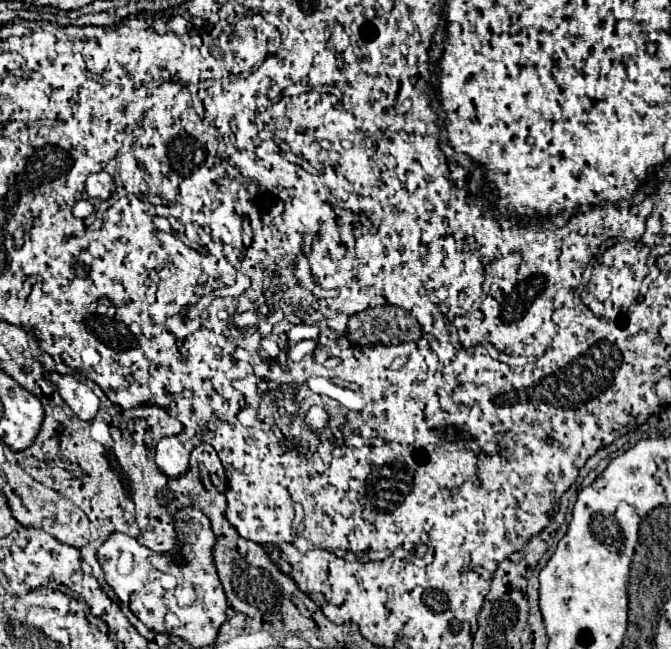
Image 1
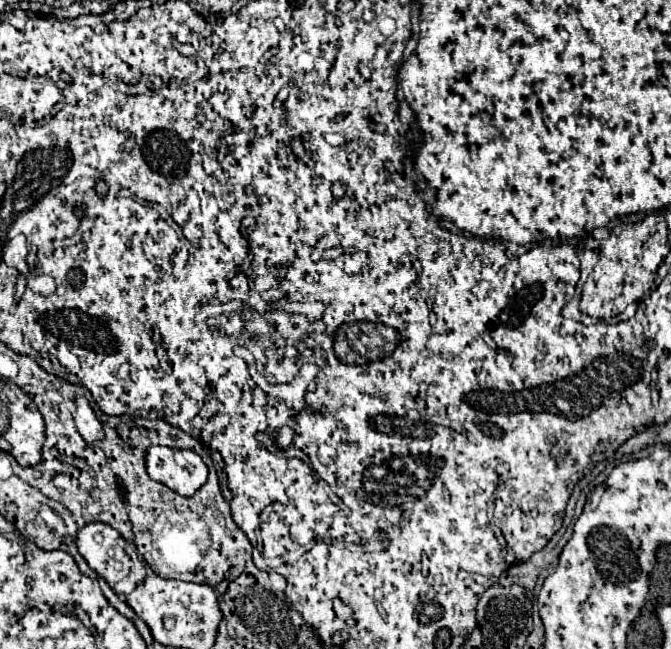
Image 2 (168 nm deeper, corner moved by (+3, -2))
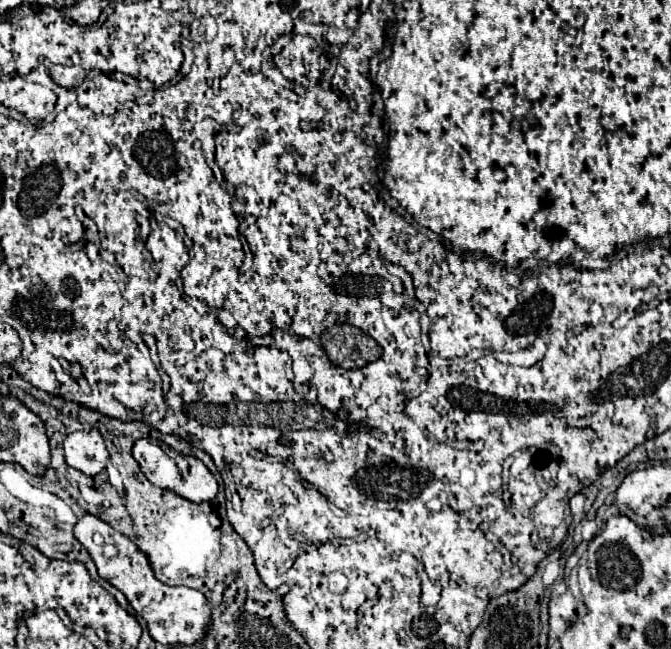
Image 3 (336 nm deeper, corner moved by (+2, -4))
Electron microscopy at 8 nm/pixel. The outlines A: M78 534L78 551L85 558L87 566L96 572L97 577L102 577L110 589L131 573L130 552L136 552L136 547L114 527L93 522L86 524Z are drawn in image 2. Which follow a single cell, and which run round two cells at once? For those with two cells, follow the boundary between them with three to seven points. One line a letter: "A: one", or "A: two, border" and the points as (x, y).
A: one

